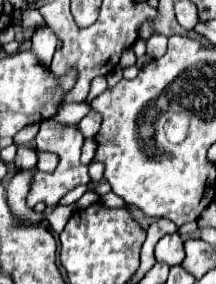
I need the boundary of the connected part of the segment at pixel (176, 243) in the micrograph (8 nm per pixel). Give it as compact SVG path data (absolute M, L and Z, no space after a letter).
M177 233L165 235L159 239L159 243L155 245L155 259L159 263L167 263L167 265L181 265L183 261L183 241Z

